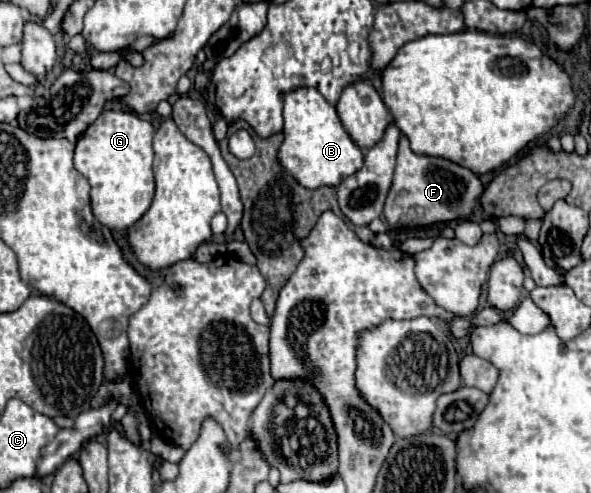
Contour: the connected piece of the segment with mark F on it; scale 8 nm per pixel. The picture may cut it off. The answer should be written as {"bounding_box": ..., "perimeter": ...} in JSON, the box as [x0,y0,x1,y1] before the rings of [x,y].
{"bounding_box":[384,136,482,226],"perimeter":[[[400,136],[398,164],[392,180],[390,194],[386,198],[384,214],[390,226],[426,226],[434,222],[464,220],[472,214],[478,196],[482,194],[482,182],[468,168],[462,168],[450,160],[416,154],[410,148],[406,136]]]}

